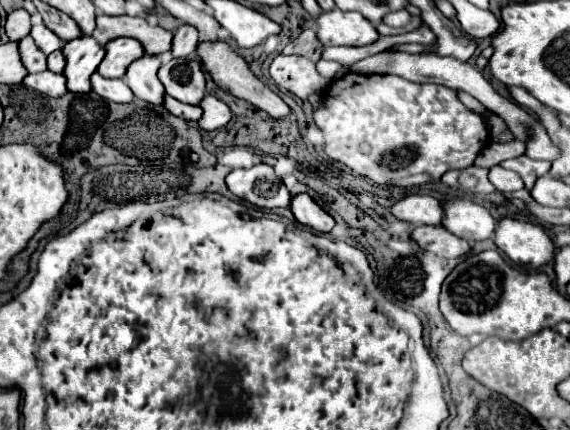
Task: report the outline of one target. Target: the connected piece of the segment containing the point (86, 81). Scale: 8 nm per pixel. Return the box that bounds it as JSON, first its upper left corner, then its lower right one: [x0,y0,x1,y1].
[62,37,104,93]

